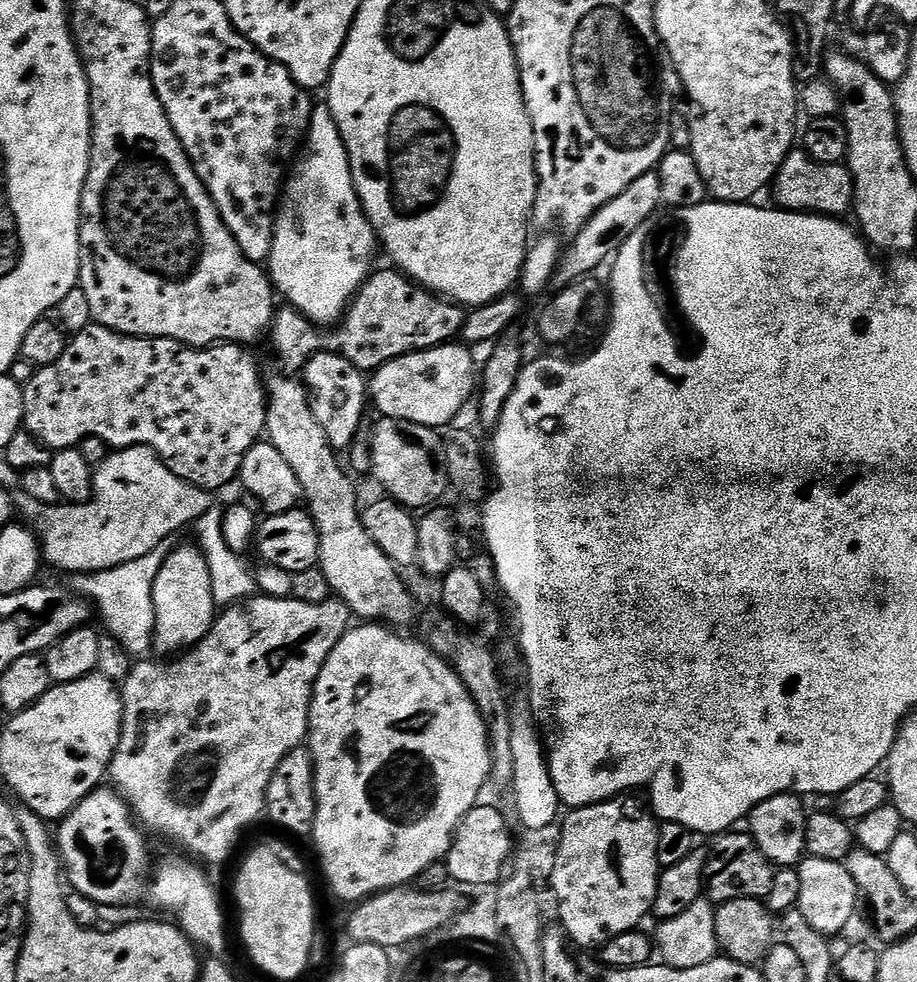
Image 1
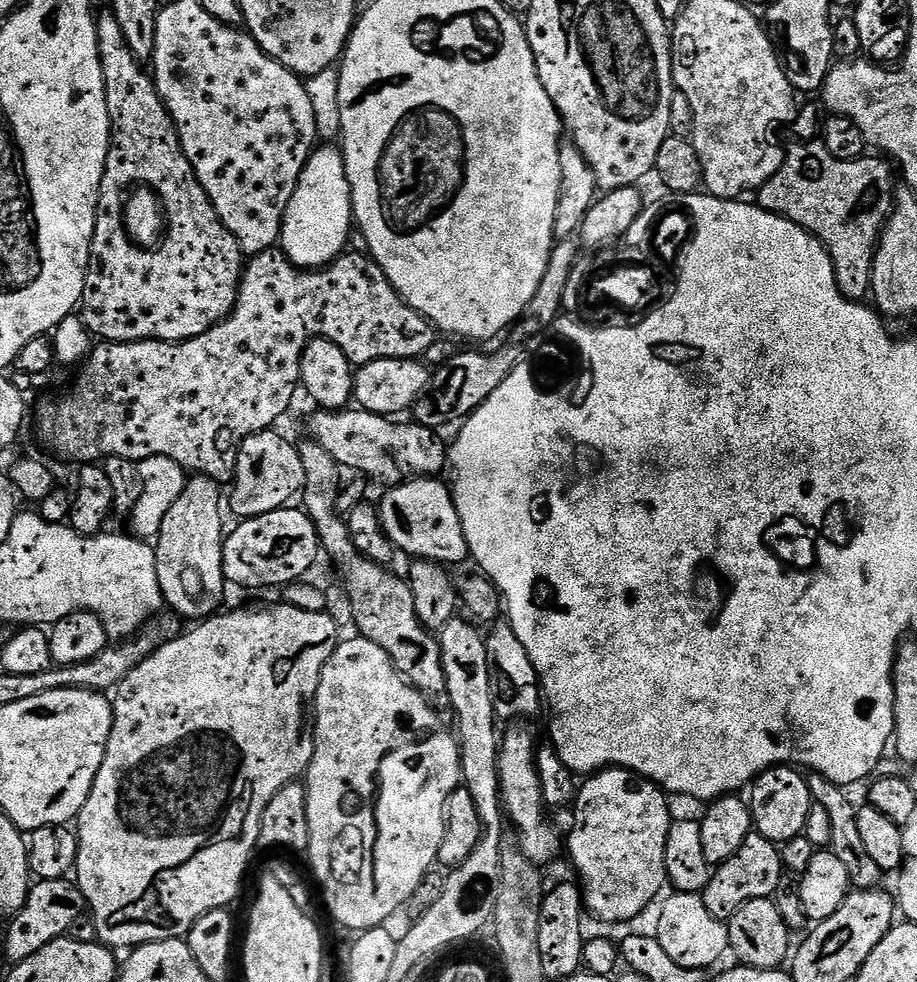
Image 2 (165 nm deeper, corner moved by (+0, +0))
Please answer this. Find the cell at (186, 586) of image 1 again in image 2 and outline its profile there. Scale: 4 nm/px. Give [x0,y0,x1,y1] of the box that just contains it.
[154,475,226,621]

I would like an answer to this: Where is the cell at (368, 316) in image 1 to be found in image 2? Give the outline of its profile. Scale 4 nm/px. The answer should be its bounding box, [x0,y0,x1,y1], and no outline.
[36,248,438,486]

